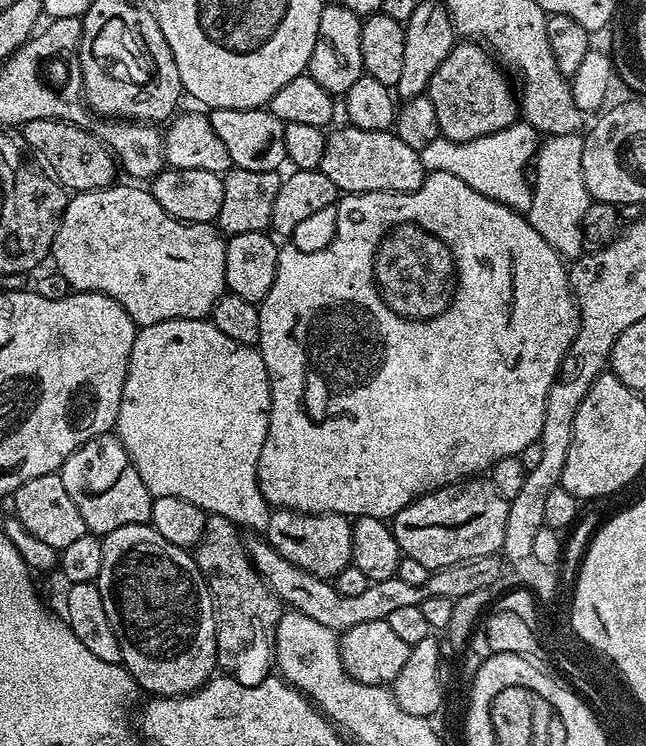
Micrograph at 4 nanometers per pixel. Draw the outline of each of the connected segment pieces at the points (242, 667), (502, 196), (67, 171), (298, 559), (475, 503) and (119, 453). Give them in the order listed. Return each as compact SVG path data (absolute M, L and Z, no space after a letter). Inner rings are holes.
M208 516L200 543L194 549L194 555L196 564L200 567L200 573L208 582L208 592L212 596L212 606L216 610L216 663L242 686L258 686L274 668L276 627L280 621L282 601L272 593L265 580L256 573L252 559L244 550L241 529L230 518Z
M517 122L494 134L474 138L470 142L454 142L440 135L419 153L425 173L454 174L454 178L462 178L462 182L466 182L470 190L478 190L478 194L486 194L486 198L494 202L502 202L502 206L526 214L530 210L532 201L530 165L533 163L537 148L540 147L541 139L541 134L534 126Z
M27 120L22 125L22 144L30 156L32 151L31 159L43 175L54 177L73 193L110 188L118 180L116 158L108 145L96 137L95 131L88 129L87 132L86 129L87 127L59 120Z
M289 508L273 511L266 539L282 558L320 580L331 581L352 562L352 520L337 512L291 512Z
M469 478L458 484L448 484L408 504L397 516L391 517L390 527L401 553L422 562L430 570L460 564L464 560L476 560L480 556L496 556L503 549L506 538L508 501L484 478Z
M115 434L96 436L90 442L82 445L59 470L62 478L62 486L66 486L66 494L74 498L74 506L78 506L78 514L86 522L89 533L103 537L110 534L110 530L118 530L118 526L130 526L131 524L147 524L152 519L153 497L146 490L146 482L138 478L138 470L133 466L128 452L122 446L120 437Z

